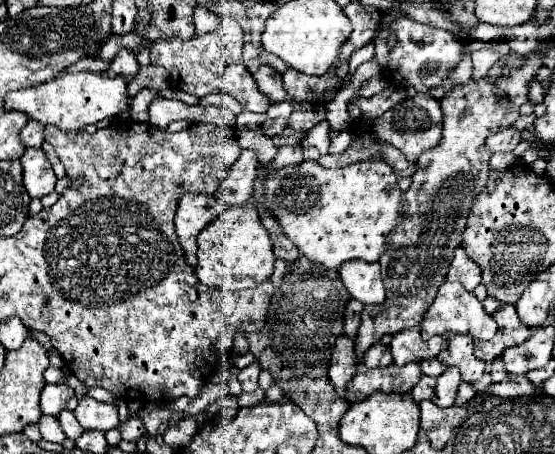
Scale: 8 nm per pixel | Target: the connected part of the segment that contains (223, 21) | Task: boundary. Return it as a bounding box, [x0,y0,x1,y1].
[150,16,270,112]

